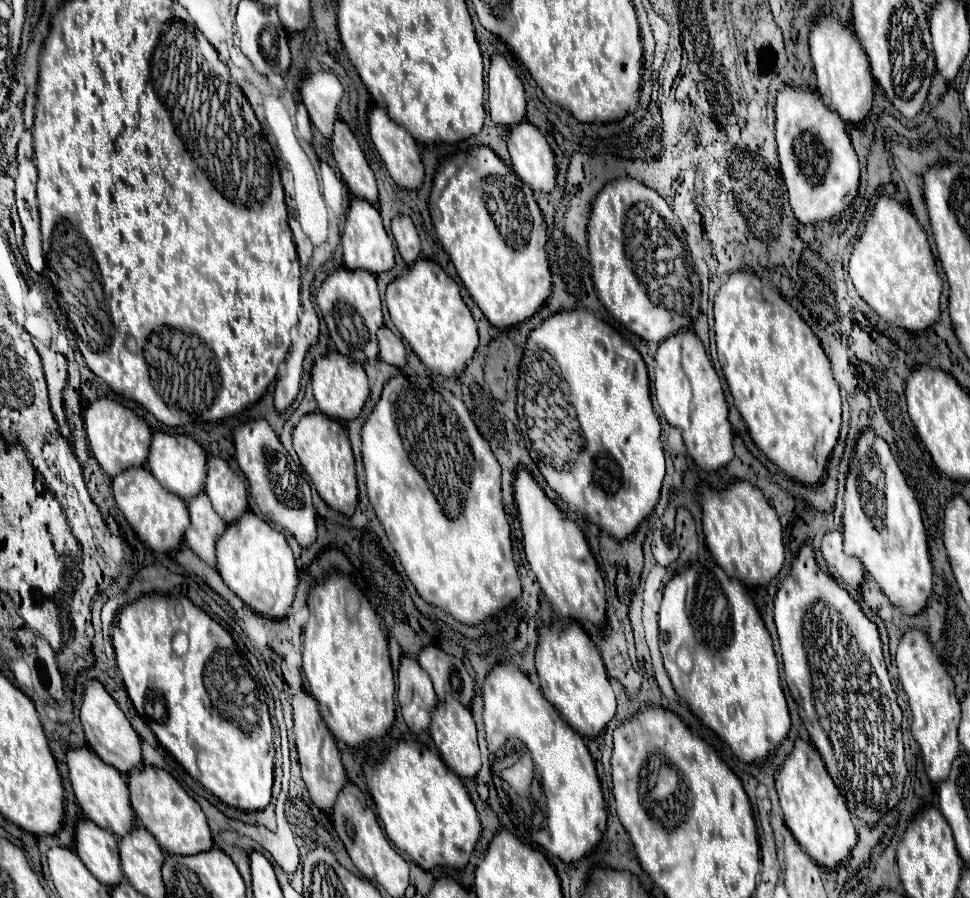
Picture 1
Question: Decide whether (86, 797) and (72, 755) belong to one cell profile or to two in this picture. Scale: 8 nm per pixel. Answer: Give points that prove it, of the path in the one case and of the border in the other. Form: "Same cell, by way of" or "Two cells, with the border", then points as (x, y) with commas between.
Same cell, by way of (78, 780)

